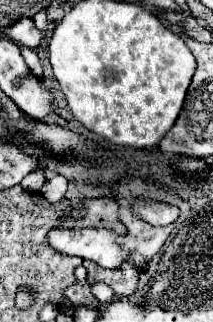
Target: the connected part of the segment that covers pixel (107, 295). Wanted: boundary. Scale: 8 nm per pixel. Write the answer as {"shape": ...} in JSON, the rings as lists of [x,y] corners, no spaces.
{"shape":[[[93,283],[93,285],[91,285],[91,293],[97,297],[97,301],[99,301],[101,305],[117,299],[117,295],[115,295],[105,283]]]}

